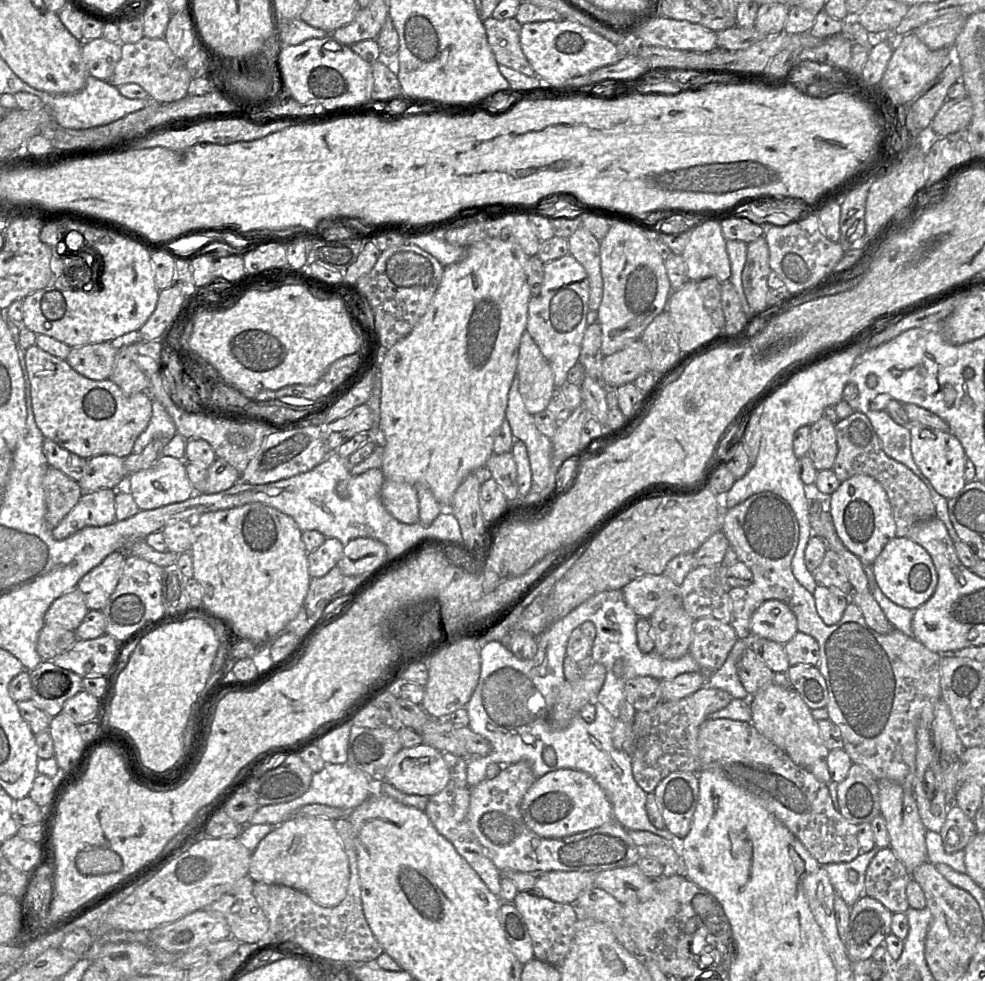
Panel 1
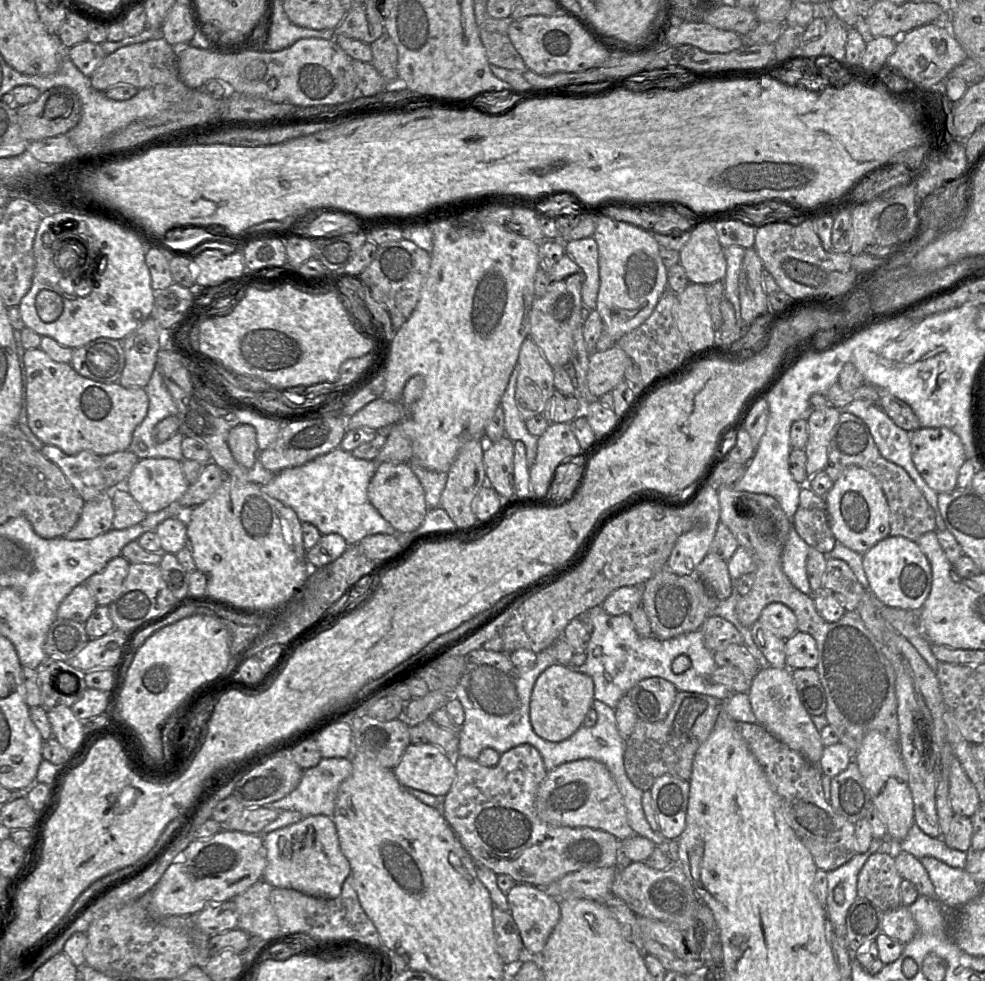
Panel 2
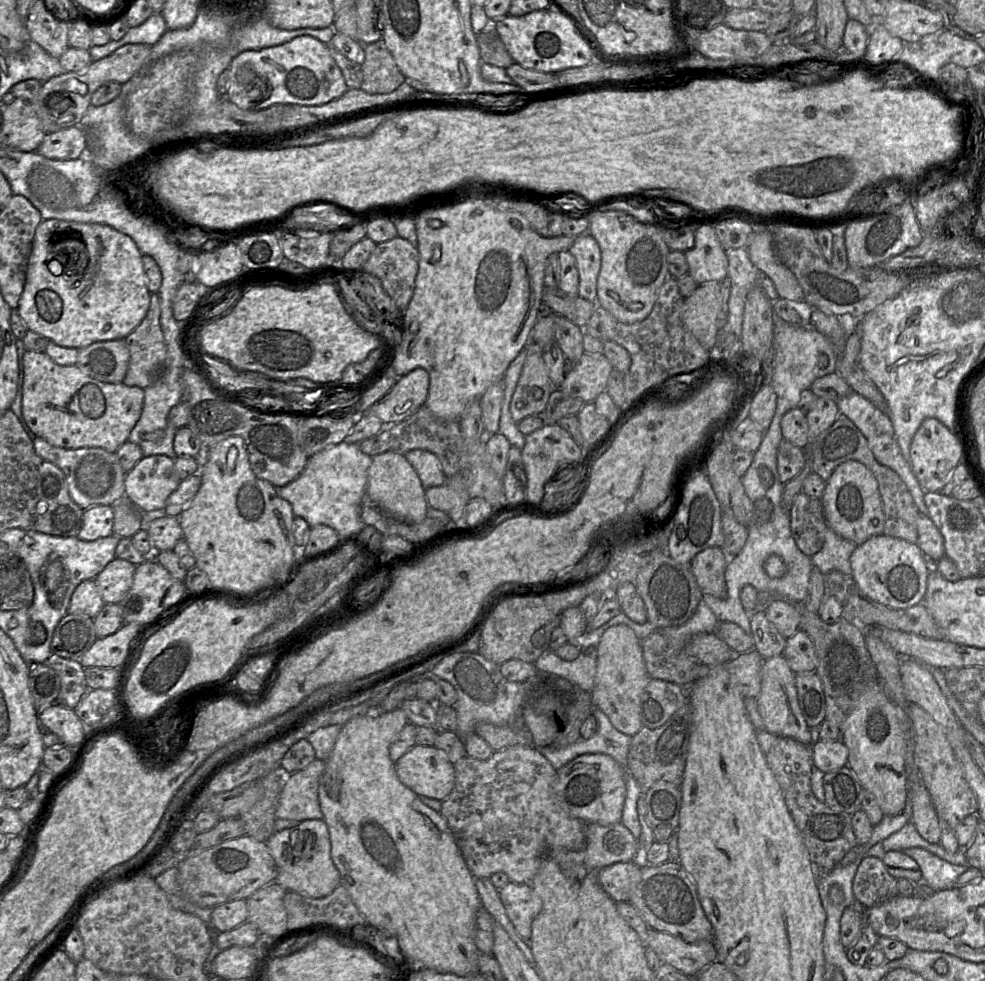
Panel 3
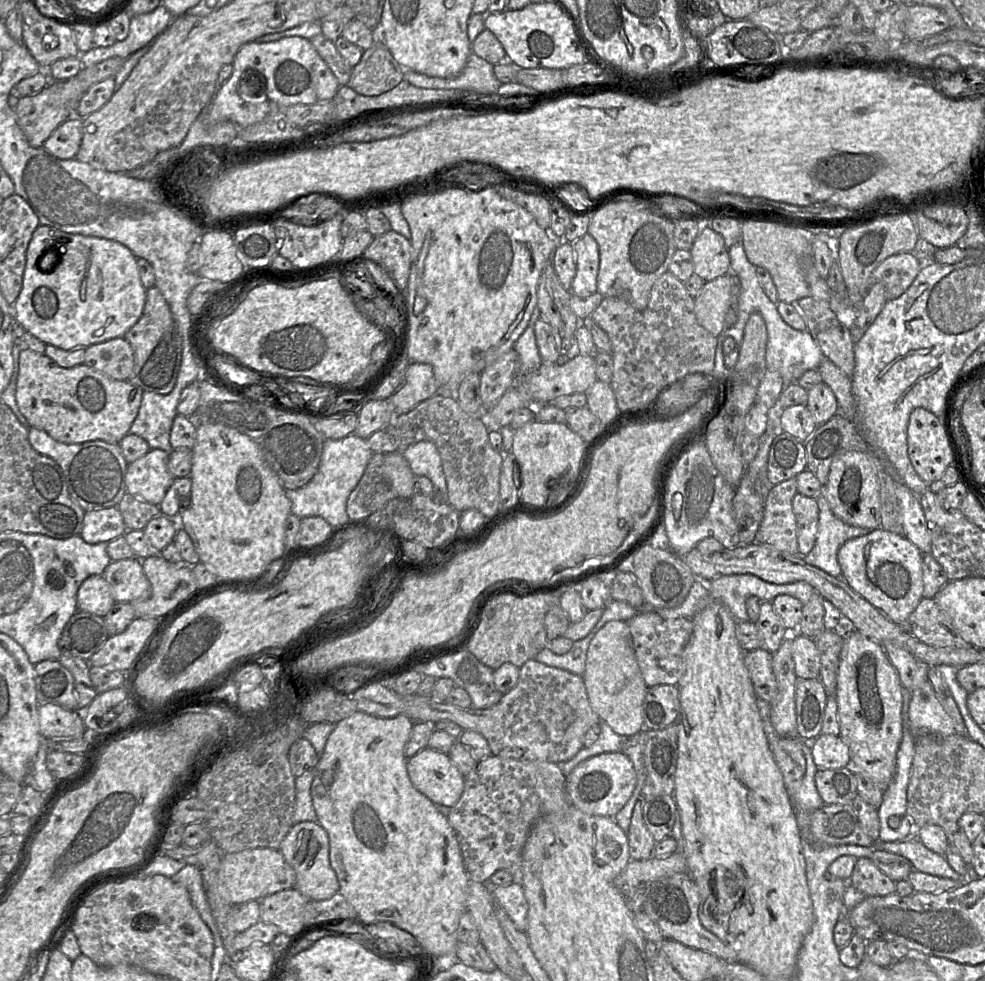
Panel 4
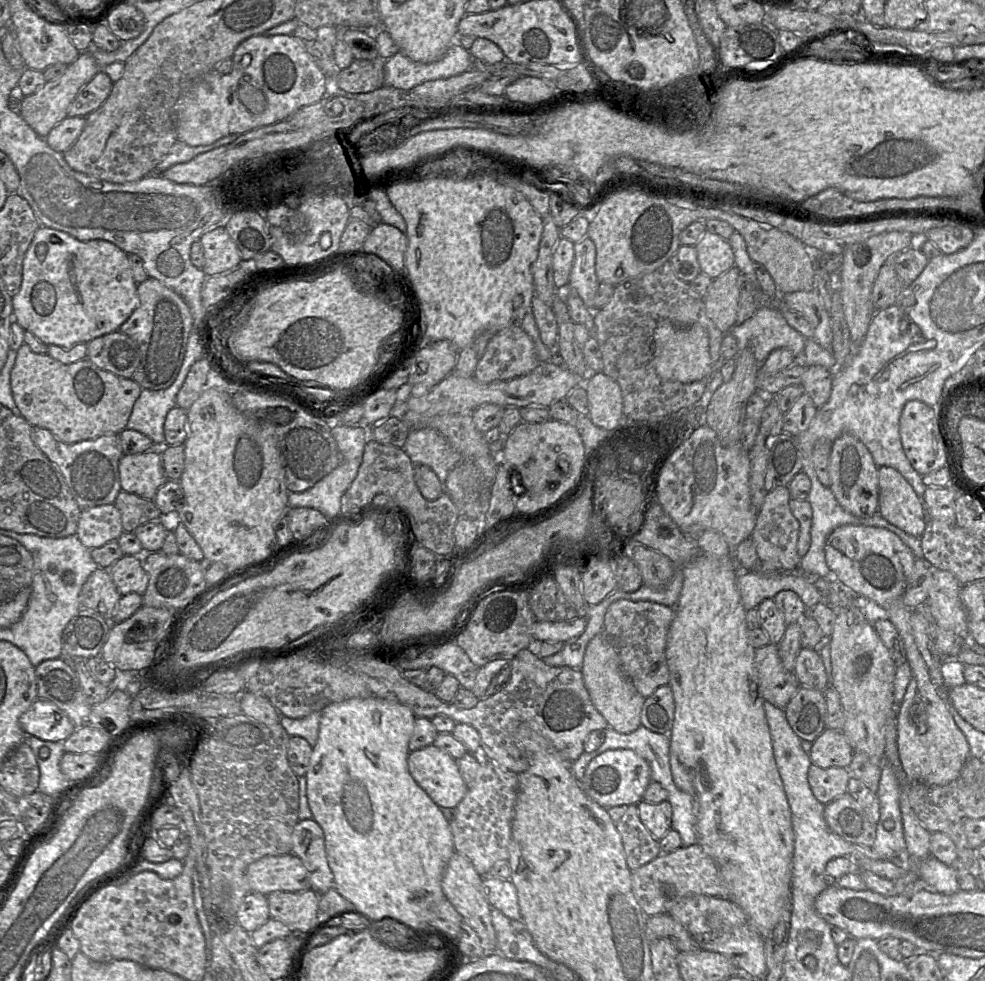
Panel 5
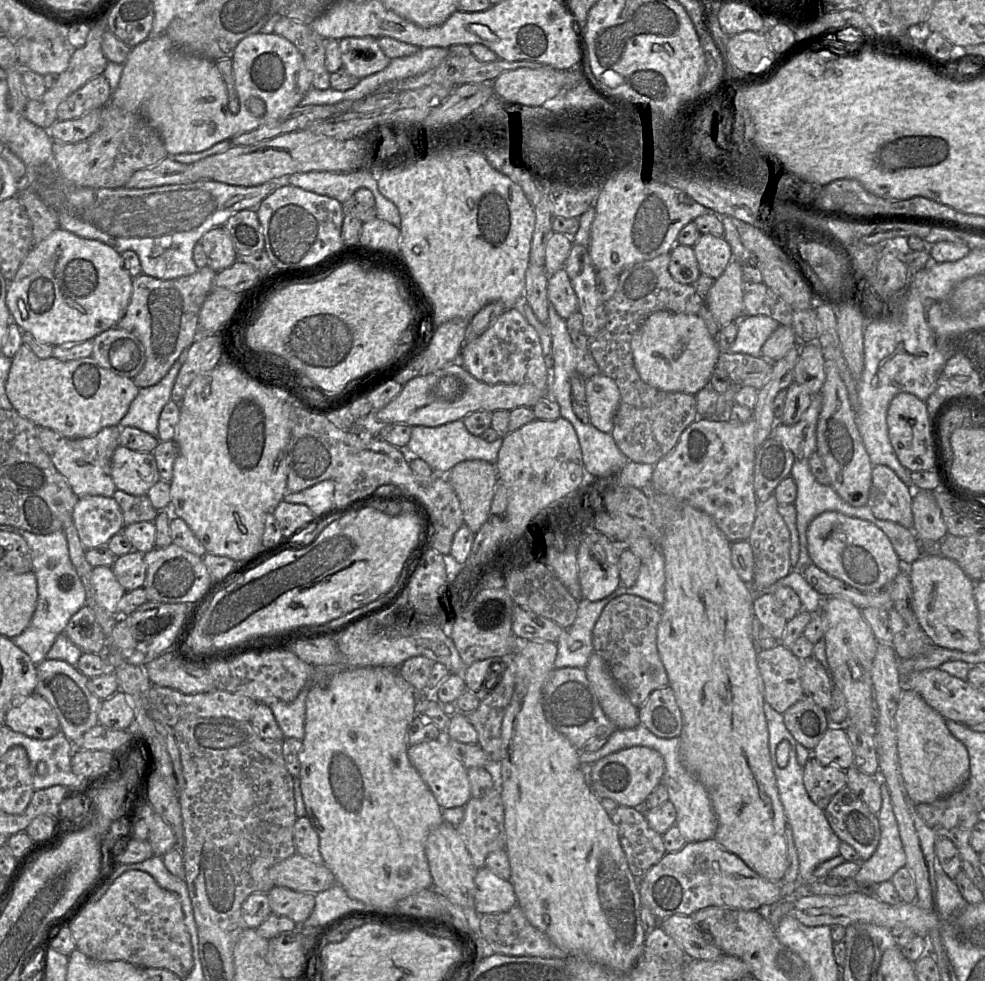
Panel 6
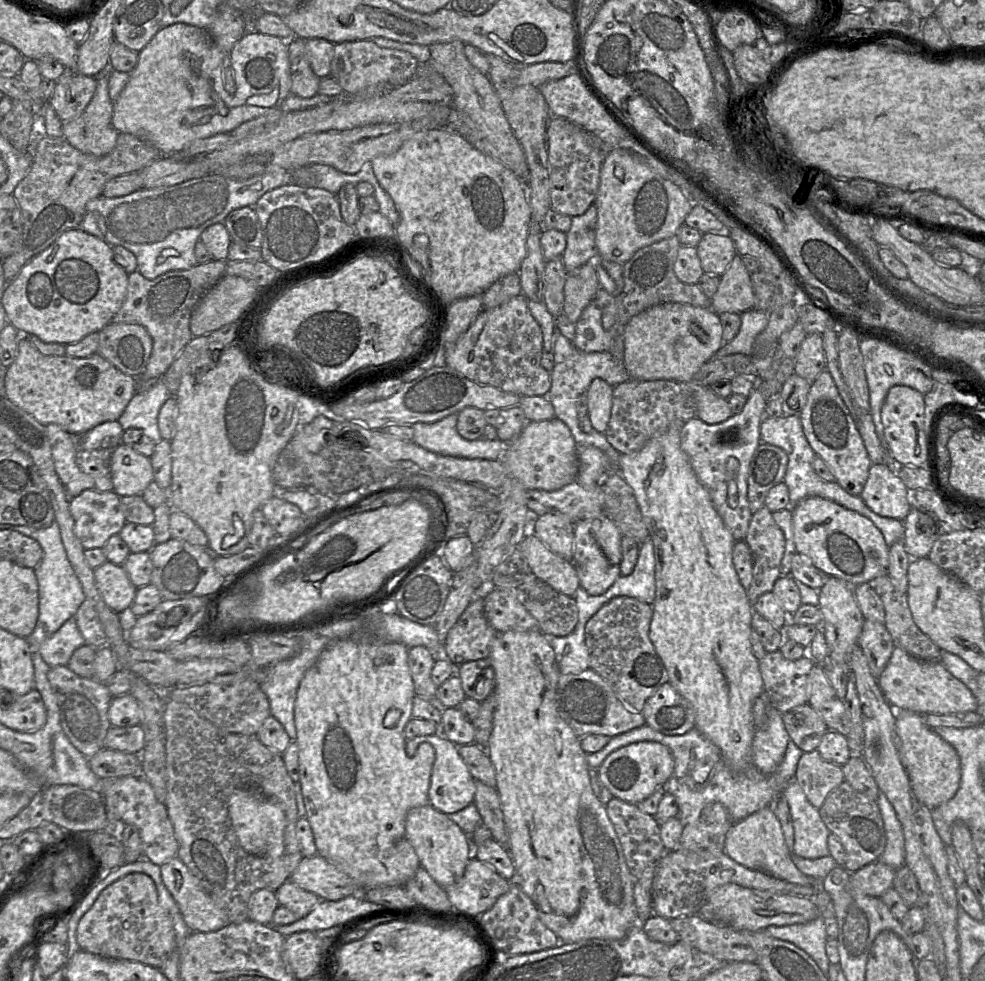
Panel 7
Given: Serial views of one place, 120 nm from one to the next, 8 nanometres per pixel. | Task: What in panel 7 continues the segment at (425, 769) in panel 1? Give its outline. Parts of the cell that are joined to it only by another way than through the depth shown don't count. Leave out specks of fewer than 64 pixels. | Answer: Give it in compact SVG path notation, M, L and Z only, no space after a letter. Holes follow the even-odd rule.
M440 733L416 736L405 743L405 753L408 757L415 755L421 743L429 743L434 749L434 762L430 775L428 789L429 805L444 814L458 812L474 802L476 780L471 775L467 765L458 753L458 746Z

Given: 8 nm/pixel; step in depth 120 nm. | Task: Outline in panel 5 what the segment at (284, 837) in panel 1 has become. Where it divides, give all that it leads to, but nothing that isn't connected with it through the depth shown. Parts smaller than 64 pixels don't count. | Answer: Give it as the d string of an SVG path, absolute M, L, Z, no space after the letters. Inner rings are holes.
M313 818L299 820L295 825L292 853L301 859L308 870L310 889L324 894L335 888L334 876L326 857L324 833Z

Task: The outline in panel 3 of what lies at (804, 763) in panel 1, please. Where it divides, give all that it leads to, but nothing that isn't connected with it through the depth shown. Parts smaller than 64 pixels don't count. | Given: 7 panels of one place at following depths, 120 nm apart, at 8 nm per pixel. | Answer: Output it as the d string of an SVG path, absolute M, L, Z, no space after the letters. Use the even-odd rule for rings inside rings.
M783 655L764 659L761 668L761 689L755 698L766 731L777 736L792 738L801 743L813 745L810 727L807 725L799 706L795 673L790 669Z

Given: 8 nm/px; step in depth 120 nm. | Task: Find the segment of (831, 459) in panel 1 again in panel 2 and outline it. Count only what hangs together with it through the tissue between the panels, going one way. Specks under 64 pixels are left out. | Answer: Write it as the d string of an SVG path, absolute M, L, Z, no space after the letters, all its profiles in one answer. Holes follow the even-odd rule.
M826 406L813 410L807 420L808 440L804 451L807 457L808 480L826 467L831 432L837 424L840 414L841 410L838 408Z

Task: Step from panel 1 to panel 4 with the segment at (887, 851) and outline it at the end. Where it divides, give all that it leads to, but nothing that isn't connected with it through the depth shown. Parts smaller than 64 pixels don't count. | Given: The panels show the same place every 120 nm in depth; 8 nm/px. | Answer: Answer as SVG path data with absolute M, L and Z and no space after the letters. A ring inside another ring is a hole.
M868 857L858 859L850 884L866 897L896 893L896 882L884 874Z

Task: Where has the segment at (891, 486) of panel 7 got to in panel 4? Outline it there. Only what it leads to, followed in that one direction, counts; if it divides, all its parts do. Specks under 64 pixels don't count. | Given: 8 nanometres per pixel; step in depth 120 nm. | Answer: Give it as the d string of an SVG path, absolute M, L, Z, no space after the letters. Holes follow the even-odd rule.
M895 482L895 493L902 516L904 536L922 554L930 554L932 536L927 527L919 496L913 493L904 483L897 482Z

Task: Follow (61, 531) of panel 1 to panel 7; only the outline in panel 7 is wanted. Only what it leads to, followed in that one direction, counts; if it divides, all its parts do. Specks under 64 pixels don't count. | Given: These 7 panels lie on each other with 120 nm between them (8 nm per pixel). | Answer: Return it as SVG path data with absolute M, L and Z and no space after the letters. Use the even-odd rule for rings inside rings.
M84 490L70 498L74 533L84 550L102 549L111 536L119 534L126 523L120 499L114 491L97 490Z

